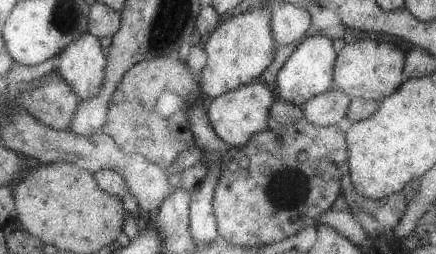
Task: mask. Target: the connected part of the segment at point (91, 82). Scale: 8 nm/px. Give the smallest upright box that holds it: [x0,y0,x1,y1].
[55,32,107,101]

